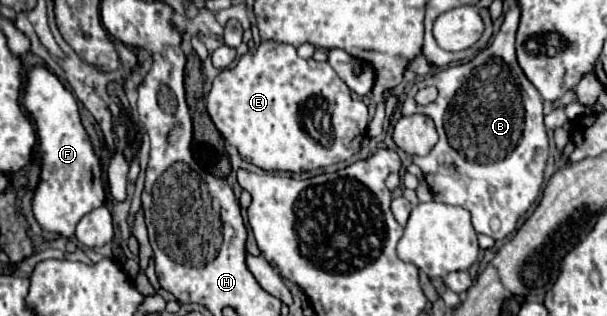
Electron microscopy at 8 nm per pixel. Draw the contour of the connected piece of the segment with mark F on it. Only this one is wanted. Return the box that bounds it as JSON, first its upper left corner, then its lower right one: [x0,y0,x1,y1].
[23,65,105,237]

